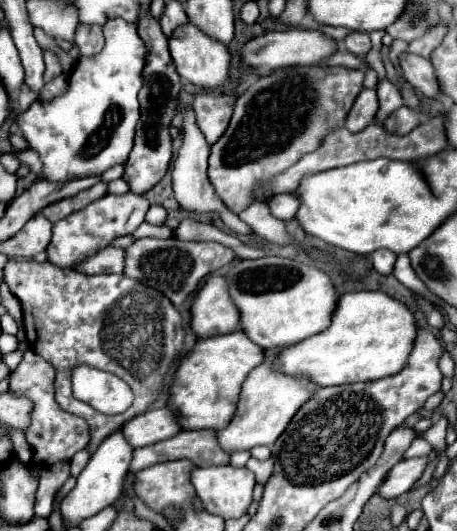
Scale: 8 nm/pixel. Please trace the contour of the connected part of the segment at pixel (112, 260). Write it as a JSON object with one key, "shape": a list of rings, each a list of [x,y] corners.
{"shape":[[[103,248],[97,254],[89,256],[87,260],[83,260],[81,264],[75,264],[73,270],[87,274],[87,276],[95,276],[95,274],[111,274],[123,272],[123,250],[121,248]]]}

